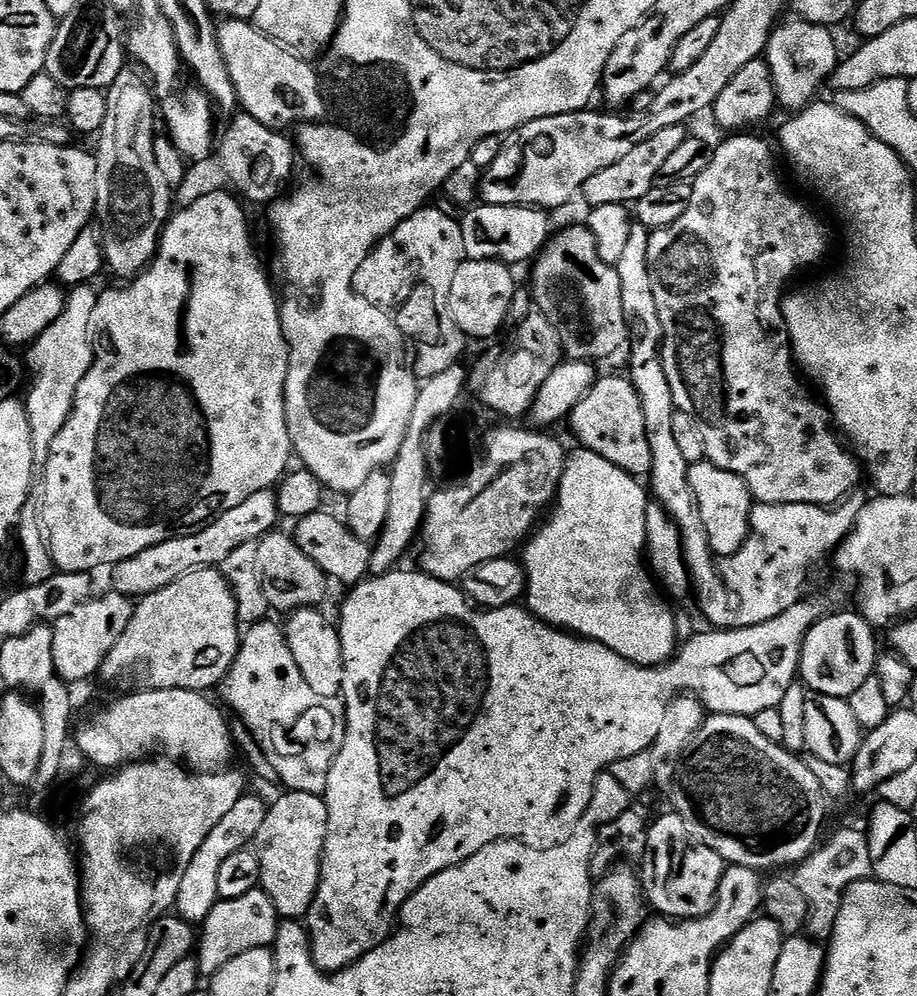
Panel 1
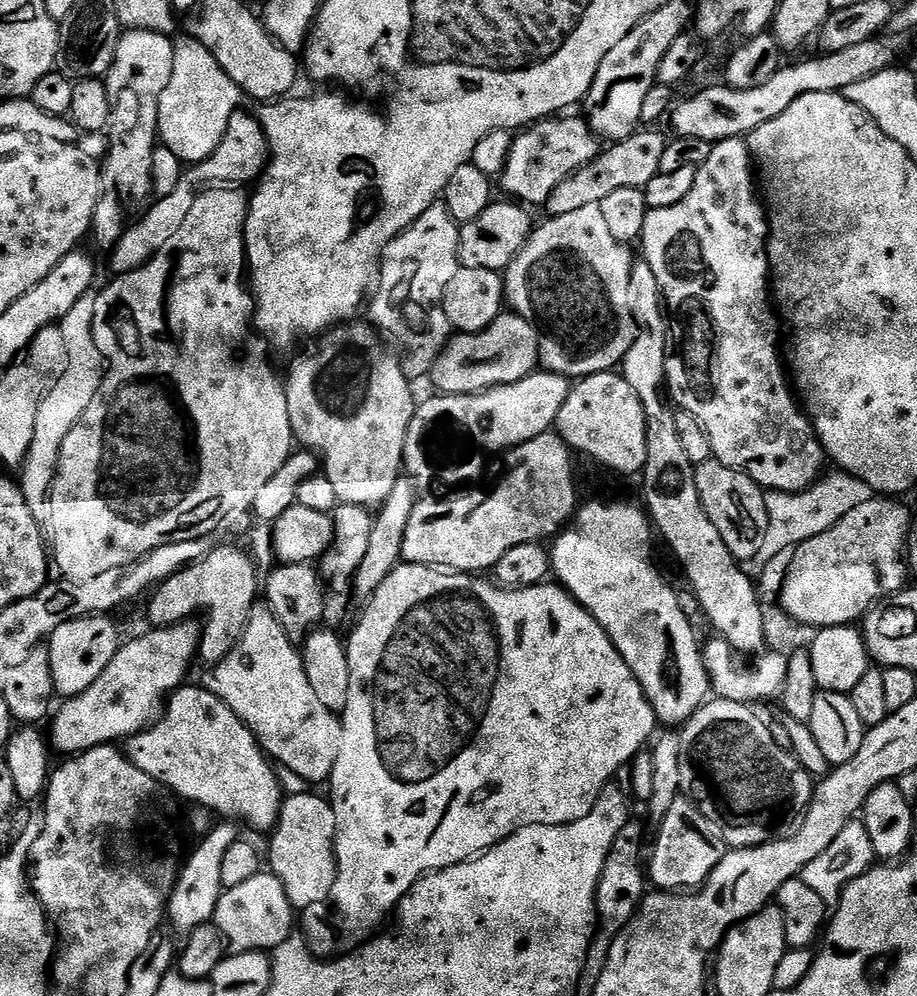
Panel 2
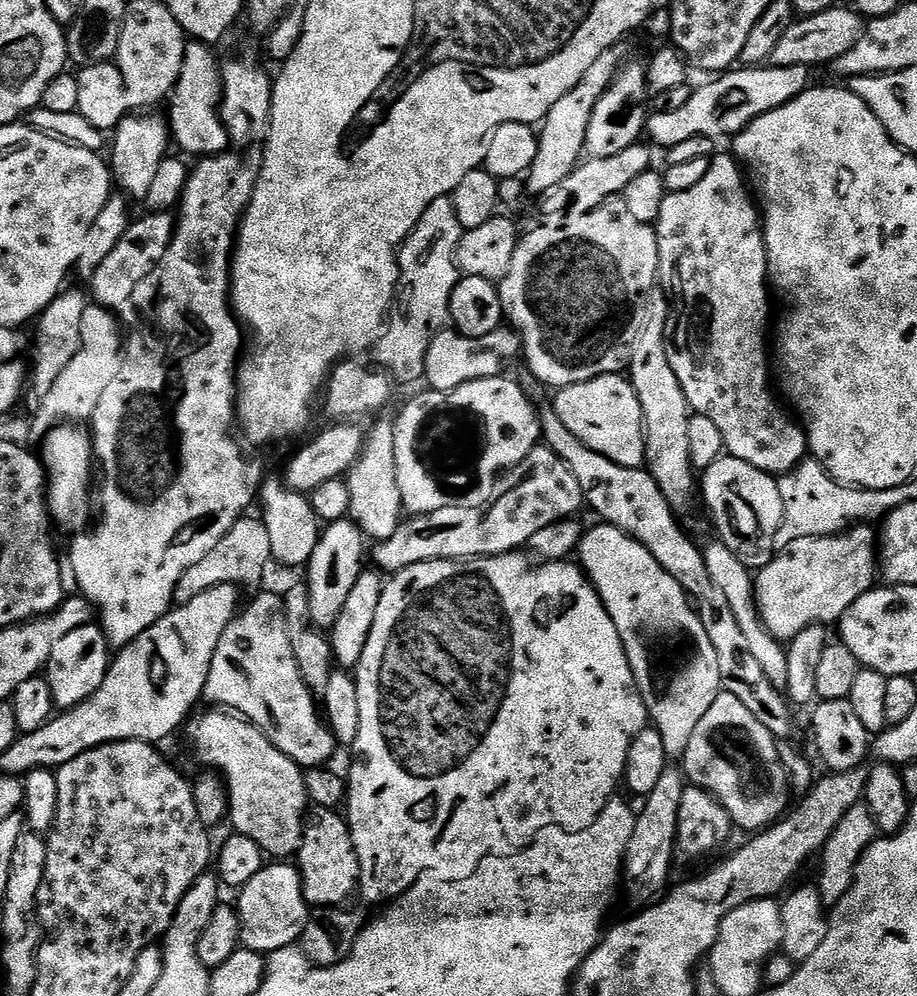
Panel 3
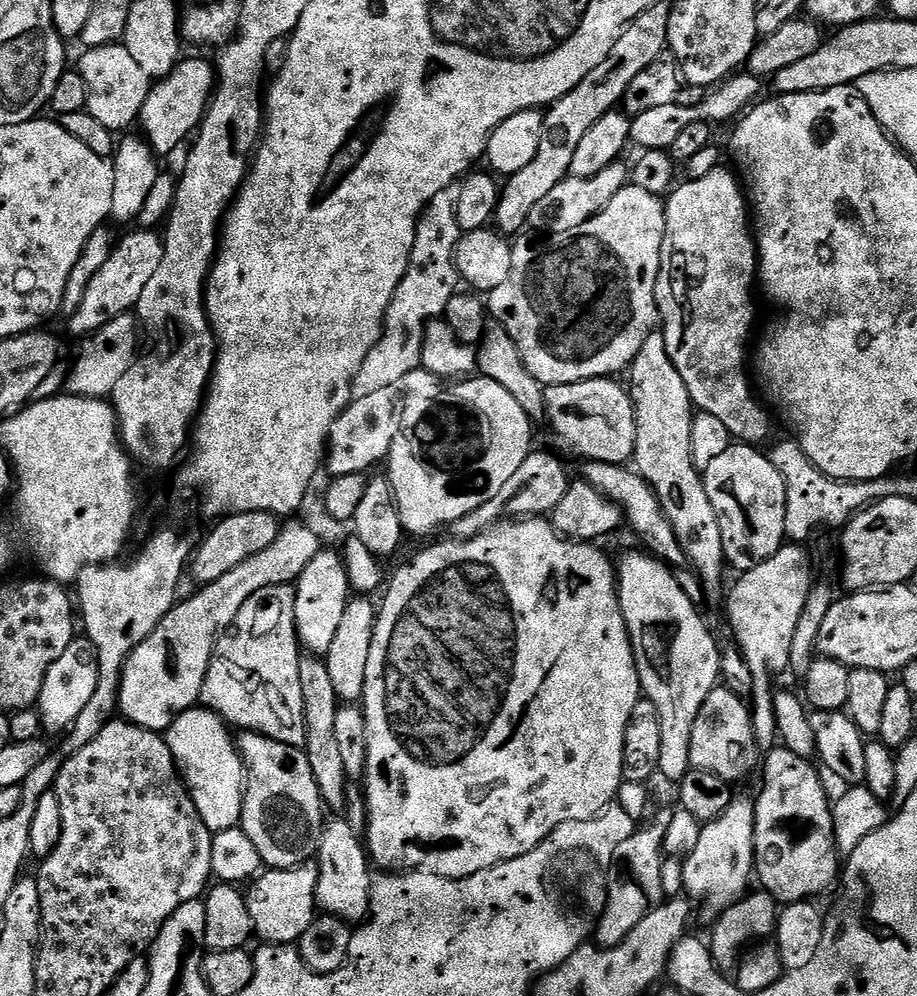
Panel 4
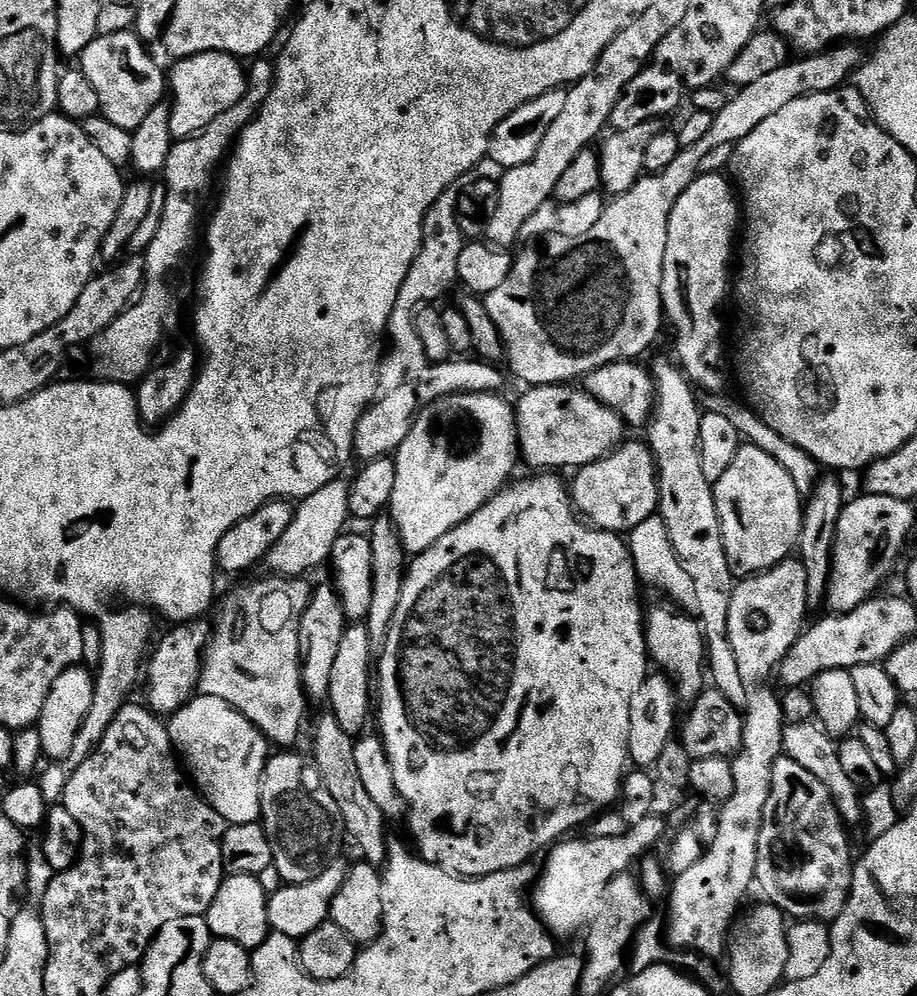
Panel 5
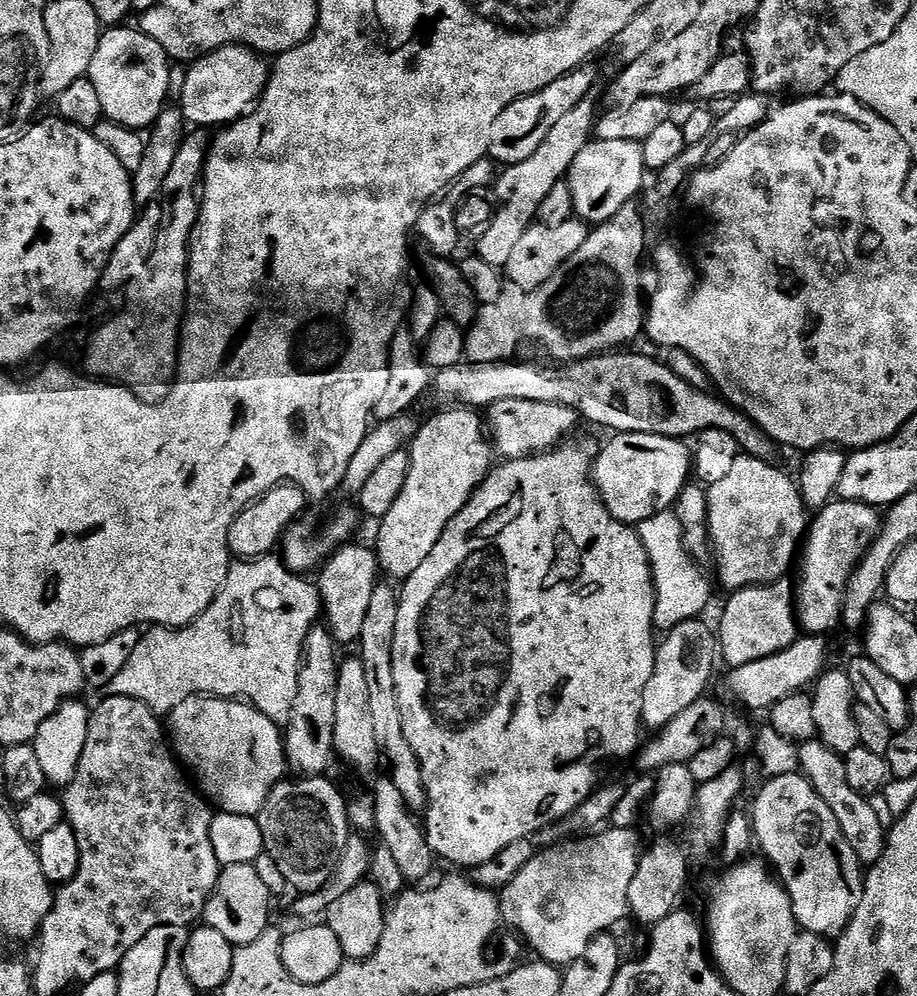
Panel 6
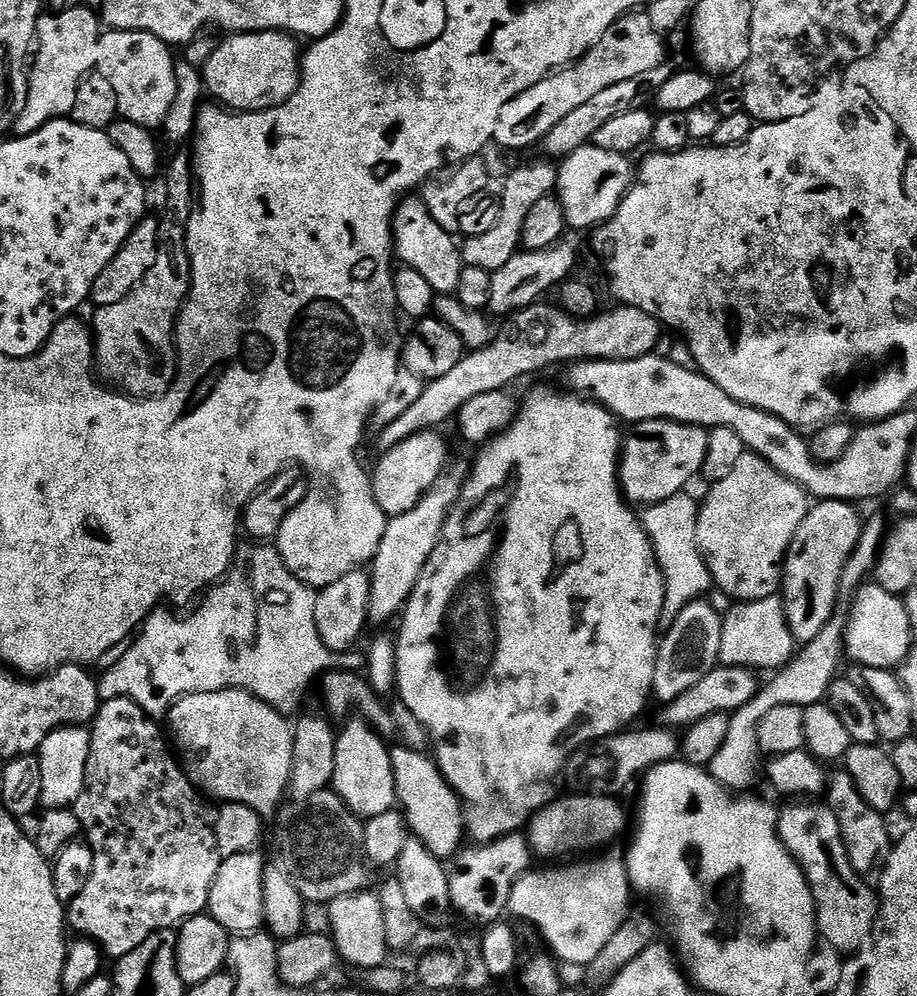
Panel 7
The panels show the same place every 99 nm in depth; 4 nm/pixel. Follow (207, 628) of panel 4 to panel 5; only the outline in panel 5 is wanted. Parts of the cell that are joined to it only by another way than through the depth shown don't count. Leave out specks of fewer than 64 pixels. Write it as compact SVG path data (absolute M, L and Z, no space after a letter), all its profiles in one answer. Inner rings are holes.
M337 478L326 482L322 490L314 490L307 493L304 499L295 505L290 526L286 526L286 534L278 538L278 542L270 549L266 557L269 573L280 578L300 578L311 568L319 564L327 565L332 559L334 542L344 535L349 527L351 483L346 479ZM348 524L348 525L347 525ZM181 623L173 632L168 632L160 640L160 645L153 647L146 664L146 684L148 680L147 707L161 717L171 717L184 704L192 699L200 680L202 657L206 647L206 636L192 632L193 625Z

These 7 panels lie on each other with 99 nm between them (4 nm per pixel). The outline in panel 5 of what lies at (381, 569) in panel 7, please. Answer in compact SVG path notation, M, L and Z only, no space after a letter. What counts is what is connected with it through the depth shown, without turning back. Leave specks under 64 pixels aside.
M483 392L482 394L454 393L443 397L436 403L429 404L427 407L421 407L415 420L412 421L410 434L406 434L406 442L396 449L394 459L396 462L396 473L394 474L394 494L390 501L390 515L396 523L396 529L400 535L400 541L404 547L405 553L419 554L425 552L438 538L442 538L450 530L454 530L466 518L470 518L485 504L490 498L494 498L501 488L505 487L513 479L512 471L518 464L518 445L516 442L516 414L511 403L507 404L503 400L503 395Z

